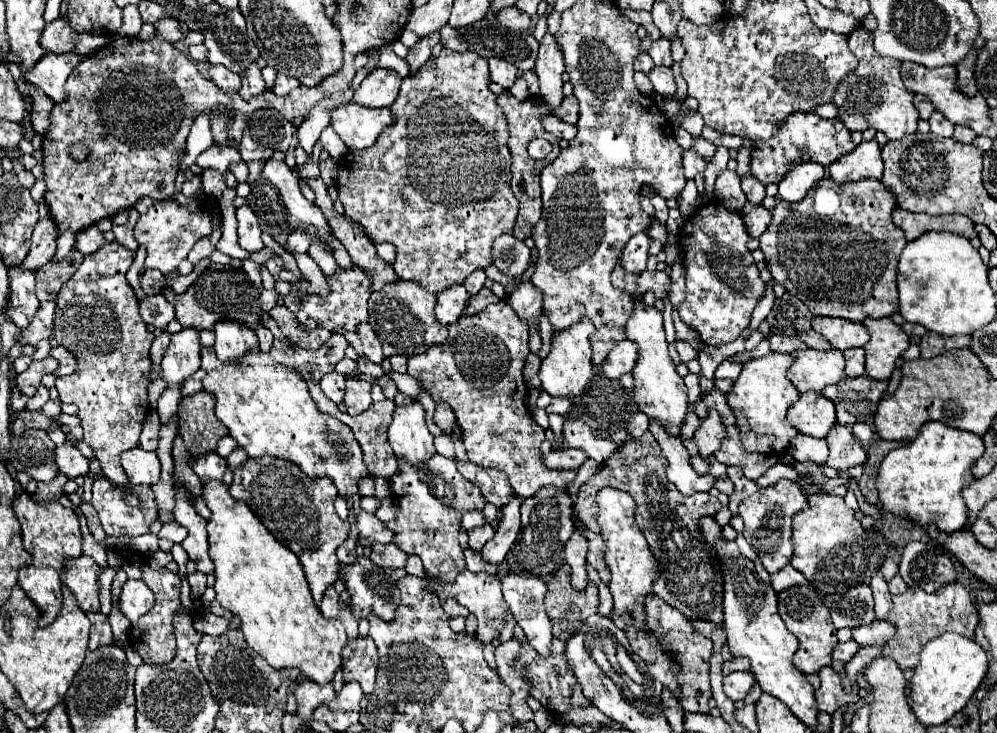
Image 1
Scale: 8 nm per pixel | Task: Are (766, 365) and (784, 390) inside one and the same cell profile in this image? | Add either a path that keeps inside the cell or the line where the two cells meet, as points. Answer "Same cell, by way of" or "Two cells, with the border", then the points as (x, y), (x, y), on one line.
Same cell, by way of (777, 376)

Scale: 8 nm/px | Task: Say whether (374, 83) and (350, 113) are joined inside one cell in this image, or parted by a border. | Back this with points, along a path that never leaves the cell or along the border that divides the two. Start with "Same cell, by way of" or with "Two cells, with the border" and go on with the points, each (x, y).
Two cells, with the border (352, 101), (363, 106), (368, 106), (369, 108), (390, 108)

